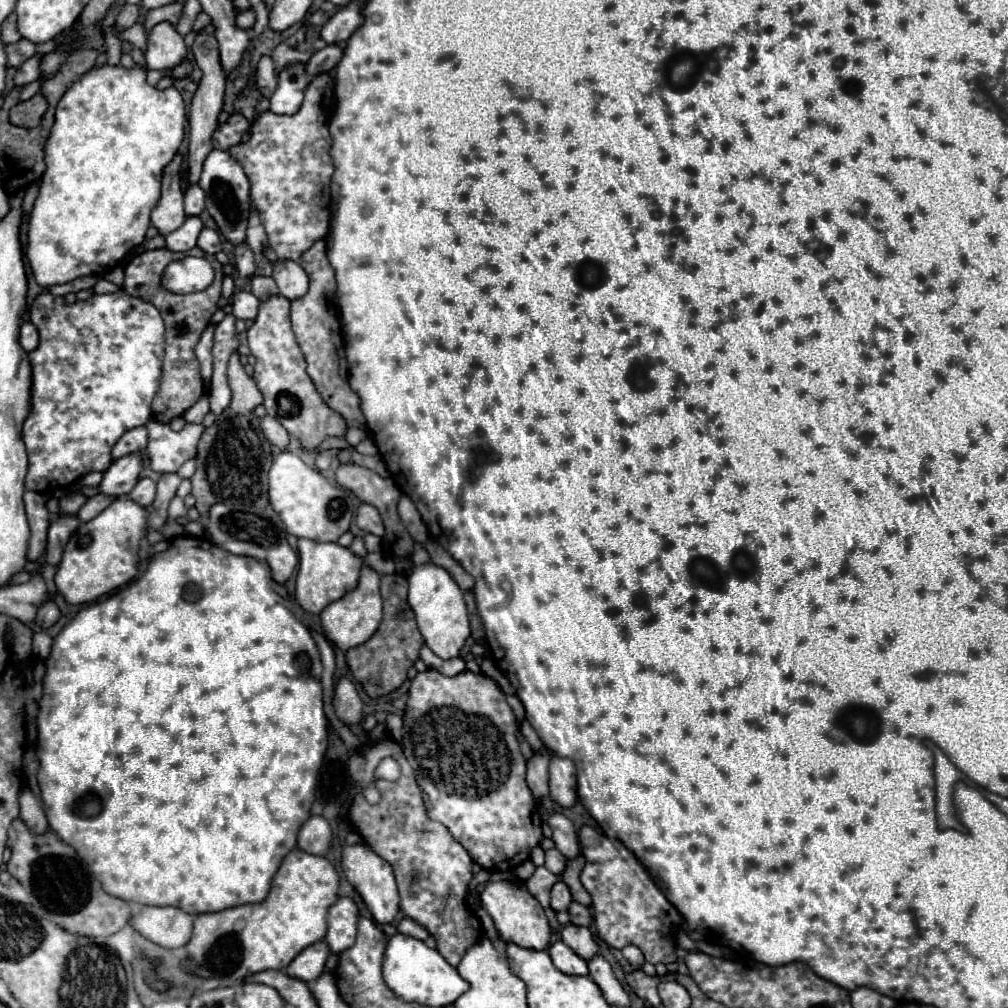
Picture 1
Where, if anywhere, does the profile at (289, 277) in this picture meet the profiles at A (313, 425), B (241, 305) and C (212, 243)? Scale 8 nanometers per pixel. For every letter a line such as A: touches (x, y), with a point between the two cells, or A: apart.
A: touches (285, 297)
B: apart
C: apart

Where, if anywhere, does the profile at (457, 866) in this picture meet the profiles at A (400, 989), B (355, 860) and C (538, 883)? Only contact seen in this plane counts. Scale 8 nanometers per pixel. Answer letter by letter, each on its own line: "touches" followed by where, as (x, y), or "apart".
A: touches (443, 956)
B: touches (390, 866)
C: apart

